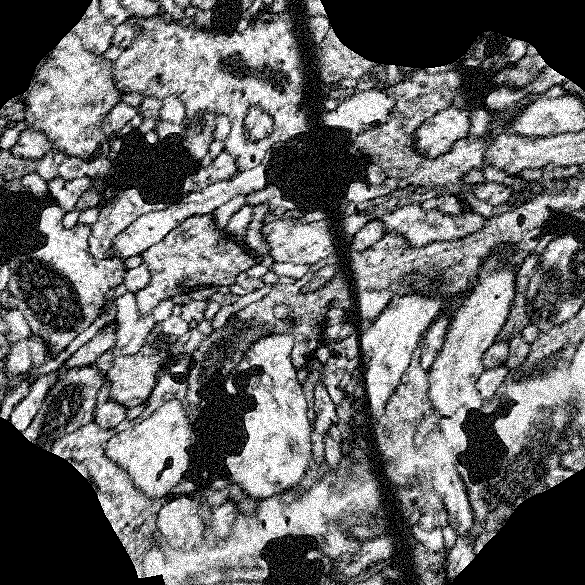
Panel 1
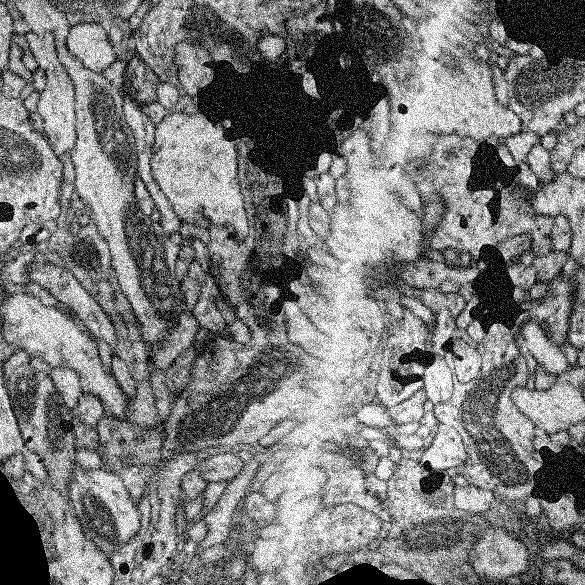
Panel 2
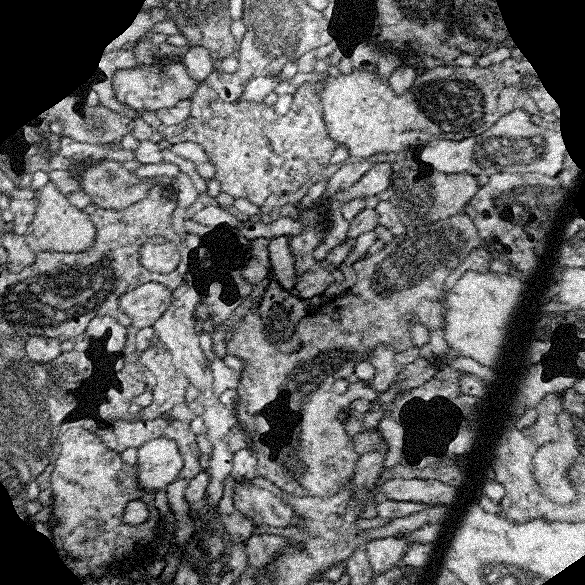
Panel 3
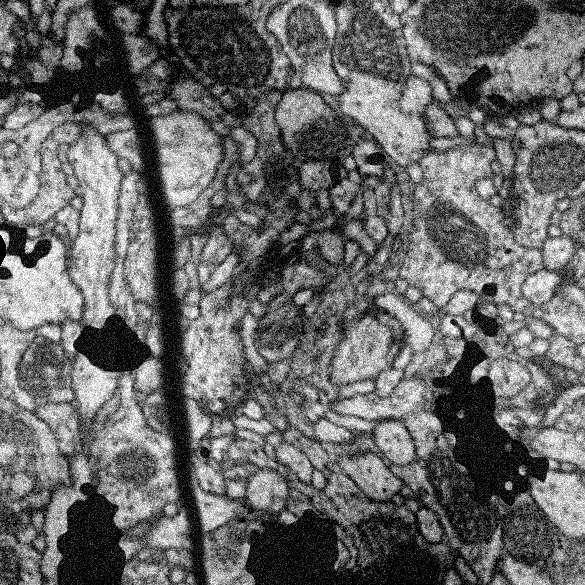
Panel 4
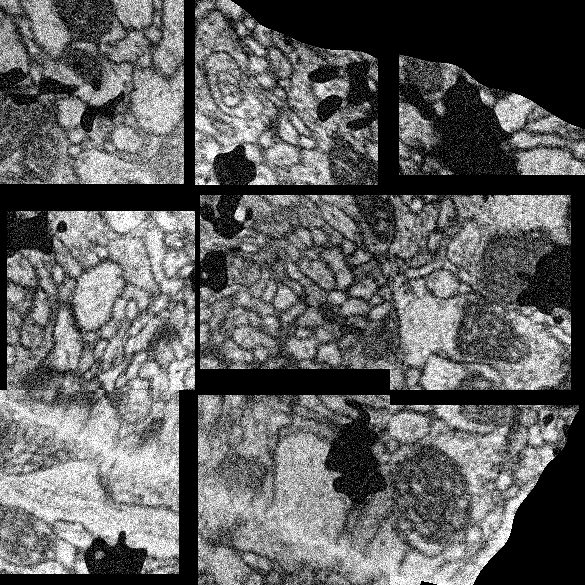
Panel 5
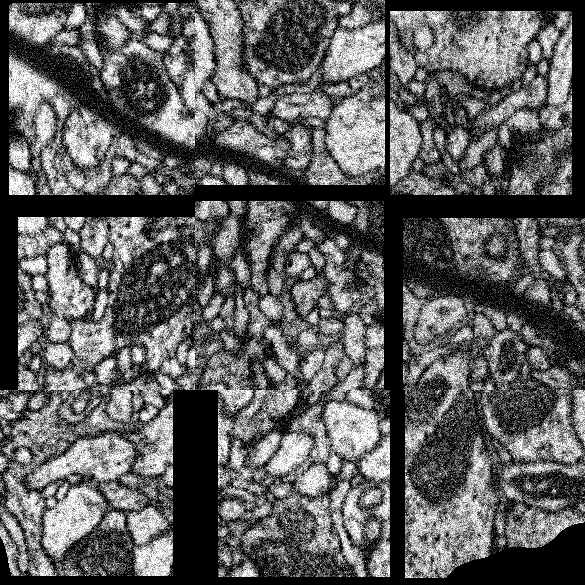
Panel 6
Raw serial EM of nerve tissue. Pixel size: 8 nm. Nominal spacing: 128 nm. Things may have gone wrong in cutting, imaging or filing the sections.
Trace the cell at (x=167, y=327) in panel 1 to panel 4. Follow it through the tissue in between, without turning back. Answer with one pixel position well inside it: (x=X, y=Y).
(x=314, y=177)

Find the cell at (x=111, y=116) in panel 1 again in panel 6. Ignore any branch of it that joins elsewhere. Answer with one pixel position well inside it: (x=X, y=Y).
(x=57, y=355)

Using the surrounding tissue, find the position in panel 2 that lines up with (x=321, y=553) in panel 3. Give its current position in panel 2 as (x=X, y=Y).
(x=129, y=454)

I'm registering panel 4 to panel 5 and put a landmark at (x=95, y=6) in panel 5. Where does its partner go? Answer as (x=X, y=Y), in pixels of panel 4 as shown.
(x=533, y=525)

